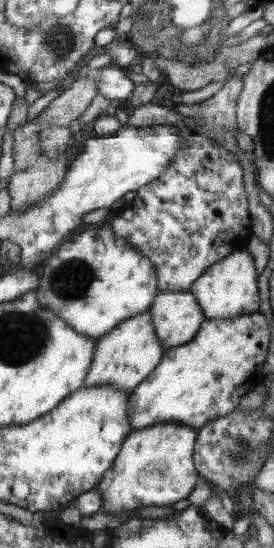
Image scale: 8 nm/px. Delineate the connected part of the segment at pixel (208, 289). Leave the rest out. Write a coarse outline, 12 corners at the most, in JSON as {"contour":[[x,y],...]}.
{"contour":[[232,252],[188,290],[207,319],[257,312],[251,254]]}

